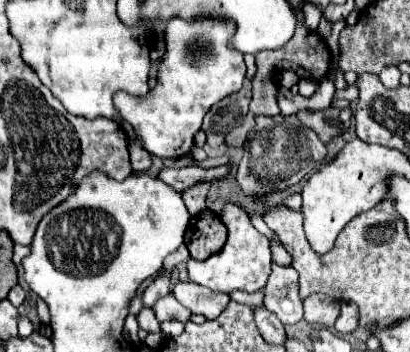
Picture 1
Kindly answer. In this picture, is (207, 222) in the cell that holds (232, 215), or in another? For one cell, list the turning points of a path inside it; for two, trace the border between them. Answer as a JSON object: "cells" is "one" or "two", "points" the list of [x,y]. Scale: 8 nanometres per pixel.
{"cells":"two","points":[[192,259],[208,259],[212,254],[219,252],[225,246],[228,233],[219,214]]}

